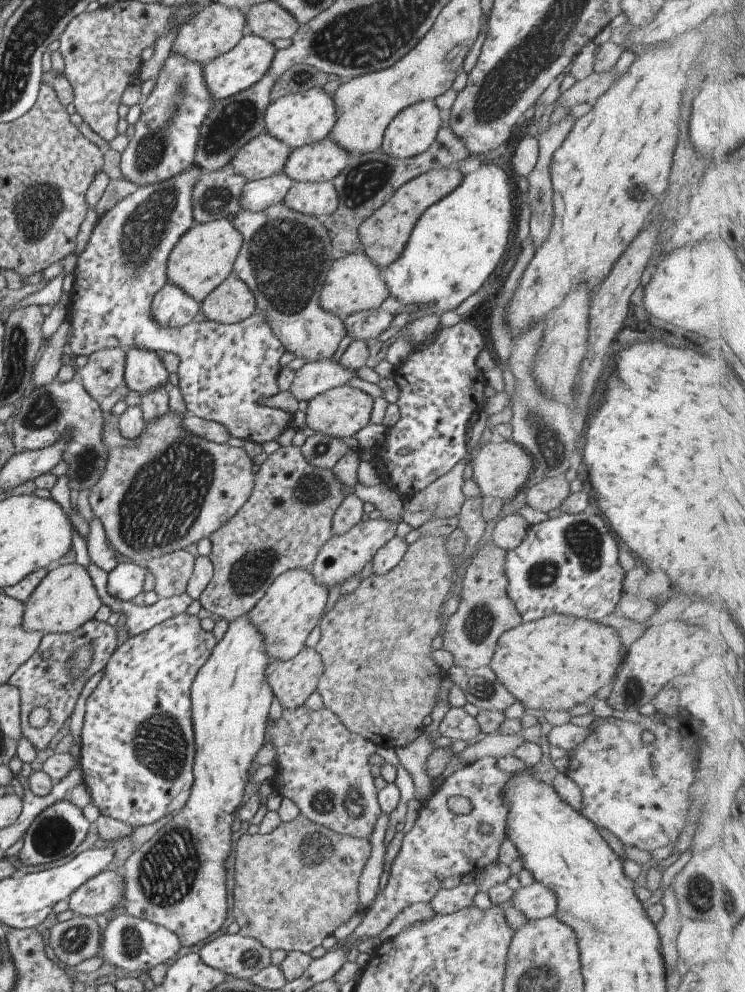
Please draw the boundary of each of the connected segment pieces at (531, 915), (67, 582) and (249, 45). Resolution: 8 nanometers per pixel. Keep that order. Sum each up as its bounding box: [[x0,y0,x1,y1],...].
[[511,881,559,920],[22,563,103,633],[203,34,277,100]]

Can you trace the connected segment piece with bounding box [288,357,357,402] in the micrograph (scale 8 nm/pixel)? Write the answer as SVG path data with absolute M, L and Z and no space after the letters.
M331 357L318 361L308 361L300 370L295 372L292 386L288 390L299 402L310 401L314 396L346 385L357 372L346 367L341 361L336 362Z

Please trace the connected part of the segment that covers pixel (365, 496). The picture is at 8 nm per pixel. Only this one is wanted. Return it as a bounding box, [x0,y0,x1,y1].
[353,482,403,522]

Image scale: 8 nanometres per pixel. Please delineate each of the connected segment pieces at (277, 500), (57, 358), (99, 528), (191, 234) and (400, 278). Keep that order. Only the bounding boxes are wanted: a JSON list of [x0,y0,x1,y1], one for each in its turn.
[[199,445,351,622],[33,312,72,386],[87,516,119,574],[168,218,244,303],[381,162,519,311]]

